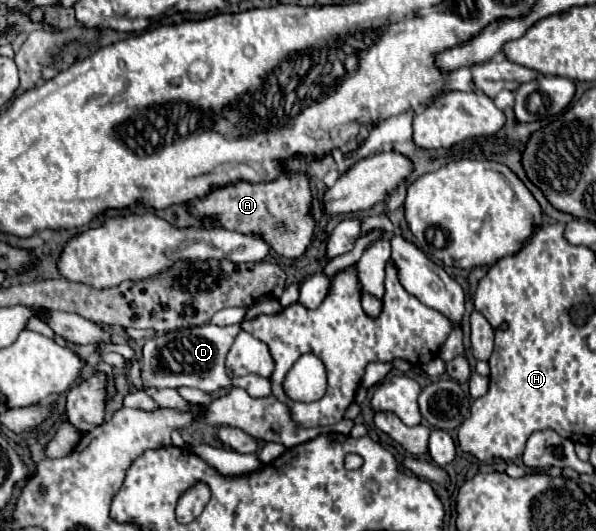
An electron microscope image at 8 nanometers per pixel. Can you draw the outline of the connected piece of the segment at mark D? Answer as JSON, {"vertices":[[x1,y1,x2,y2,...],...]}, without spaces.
{"vertices":[[205,323,191,329,179,329,165,335,157,335,153,339,147,339,141,353,141,379,145,387,195,387,205,393,215,393,219,389,237,385,245,389,251,397,267,397,271,395,271,383,265,377,249,375,249,377,229,377,225,367,227,351,233,345,233,339,239,335,241,325,229,325,229,327,217,327,213,323]]}

